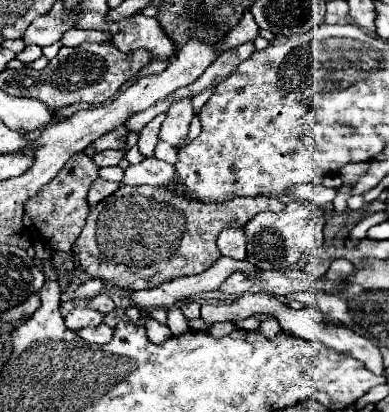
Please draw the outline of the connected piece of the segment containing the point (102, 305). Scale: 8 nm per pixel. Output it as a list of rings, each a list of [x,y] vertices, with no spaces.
[[[98,294],[96,298],[90,298],[90,300],[88,300],[88,306],[90,306],[92,310],[94,310],[94,308],[100,310],[100,314],[104,314],[104,316],[114,310],[114,302],[112,302],[106,294]]]

